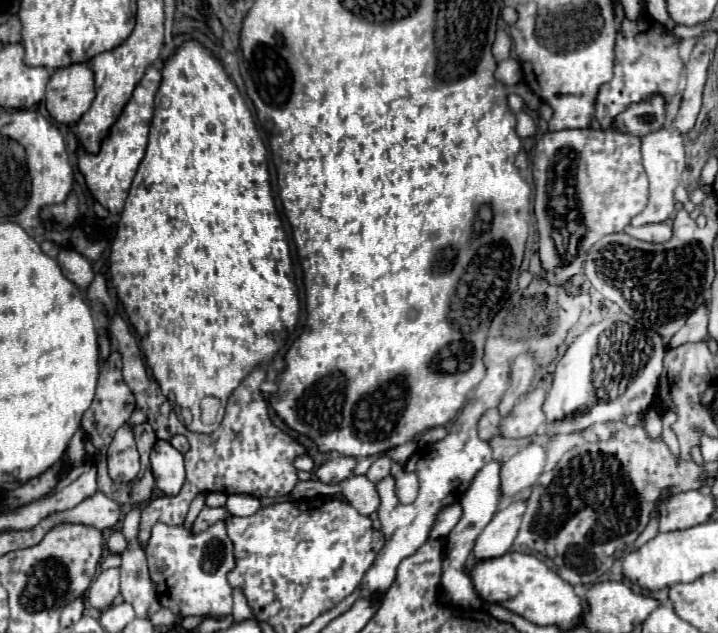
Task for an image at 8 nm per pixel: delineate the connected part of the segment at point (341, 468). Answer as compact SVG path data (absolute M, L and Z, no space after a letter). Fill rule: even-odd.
M334 457L332 461L326 461L318 471L316 471L316 477L322 481L322 483L338 483L346 477L352 475L352 469L356 465L356 459L354 457Z

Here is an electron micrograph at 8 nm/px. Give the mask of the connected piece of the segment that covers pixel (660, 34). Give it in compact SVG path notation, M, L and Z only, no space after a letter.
M642 11L642 15L636 21L624 19L614 47L614 77L612 81L604 83L598 91L596 111L590 129L602 129L602 131L612 129L616 115L626 111L630 103L650 99L652 95L660 95L668 105L672 97L680 93L678 89L682 69L680 45L682 39L674 35L672 23L662 25L656 19L652 19L646 11Z

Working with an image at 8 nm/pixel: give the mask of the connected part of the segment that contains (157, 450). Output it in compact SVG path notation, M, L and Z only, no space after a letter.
M158 439L150 453L152 463L152 475L156 479L158 489L162 489L166 495L178 495L186 473L184 473L184 455L176 451L170 441Z

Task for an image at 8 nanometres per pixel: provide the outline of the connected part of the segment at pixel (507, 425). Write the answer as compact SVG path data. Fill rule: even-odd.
M542 387L530 391L526 397L522 397L512 413L500 419L500 435L508 439L522 439L532 433L536 433L546 417L542 413L542 403L546 399L546 391Z

